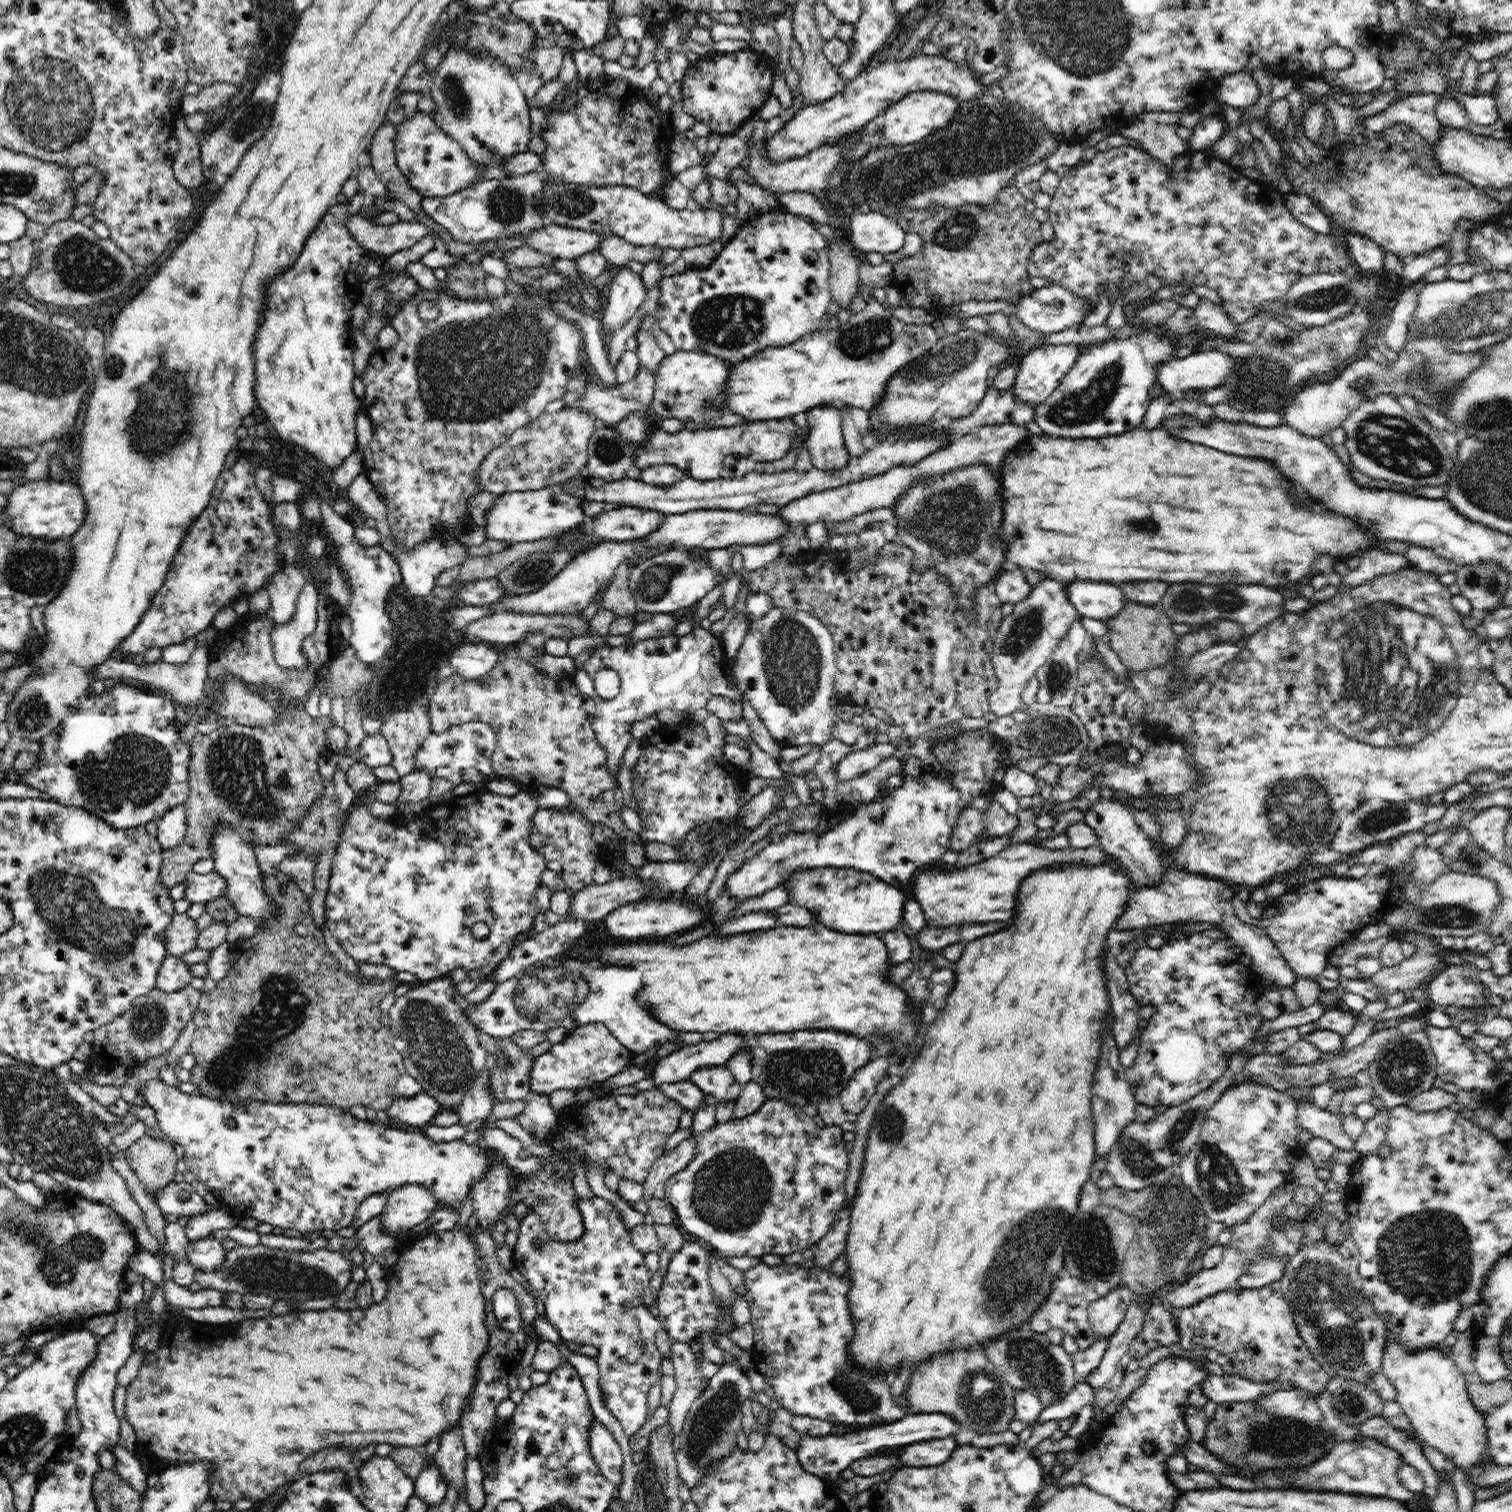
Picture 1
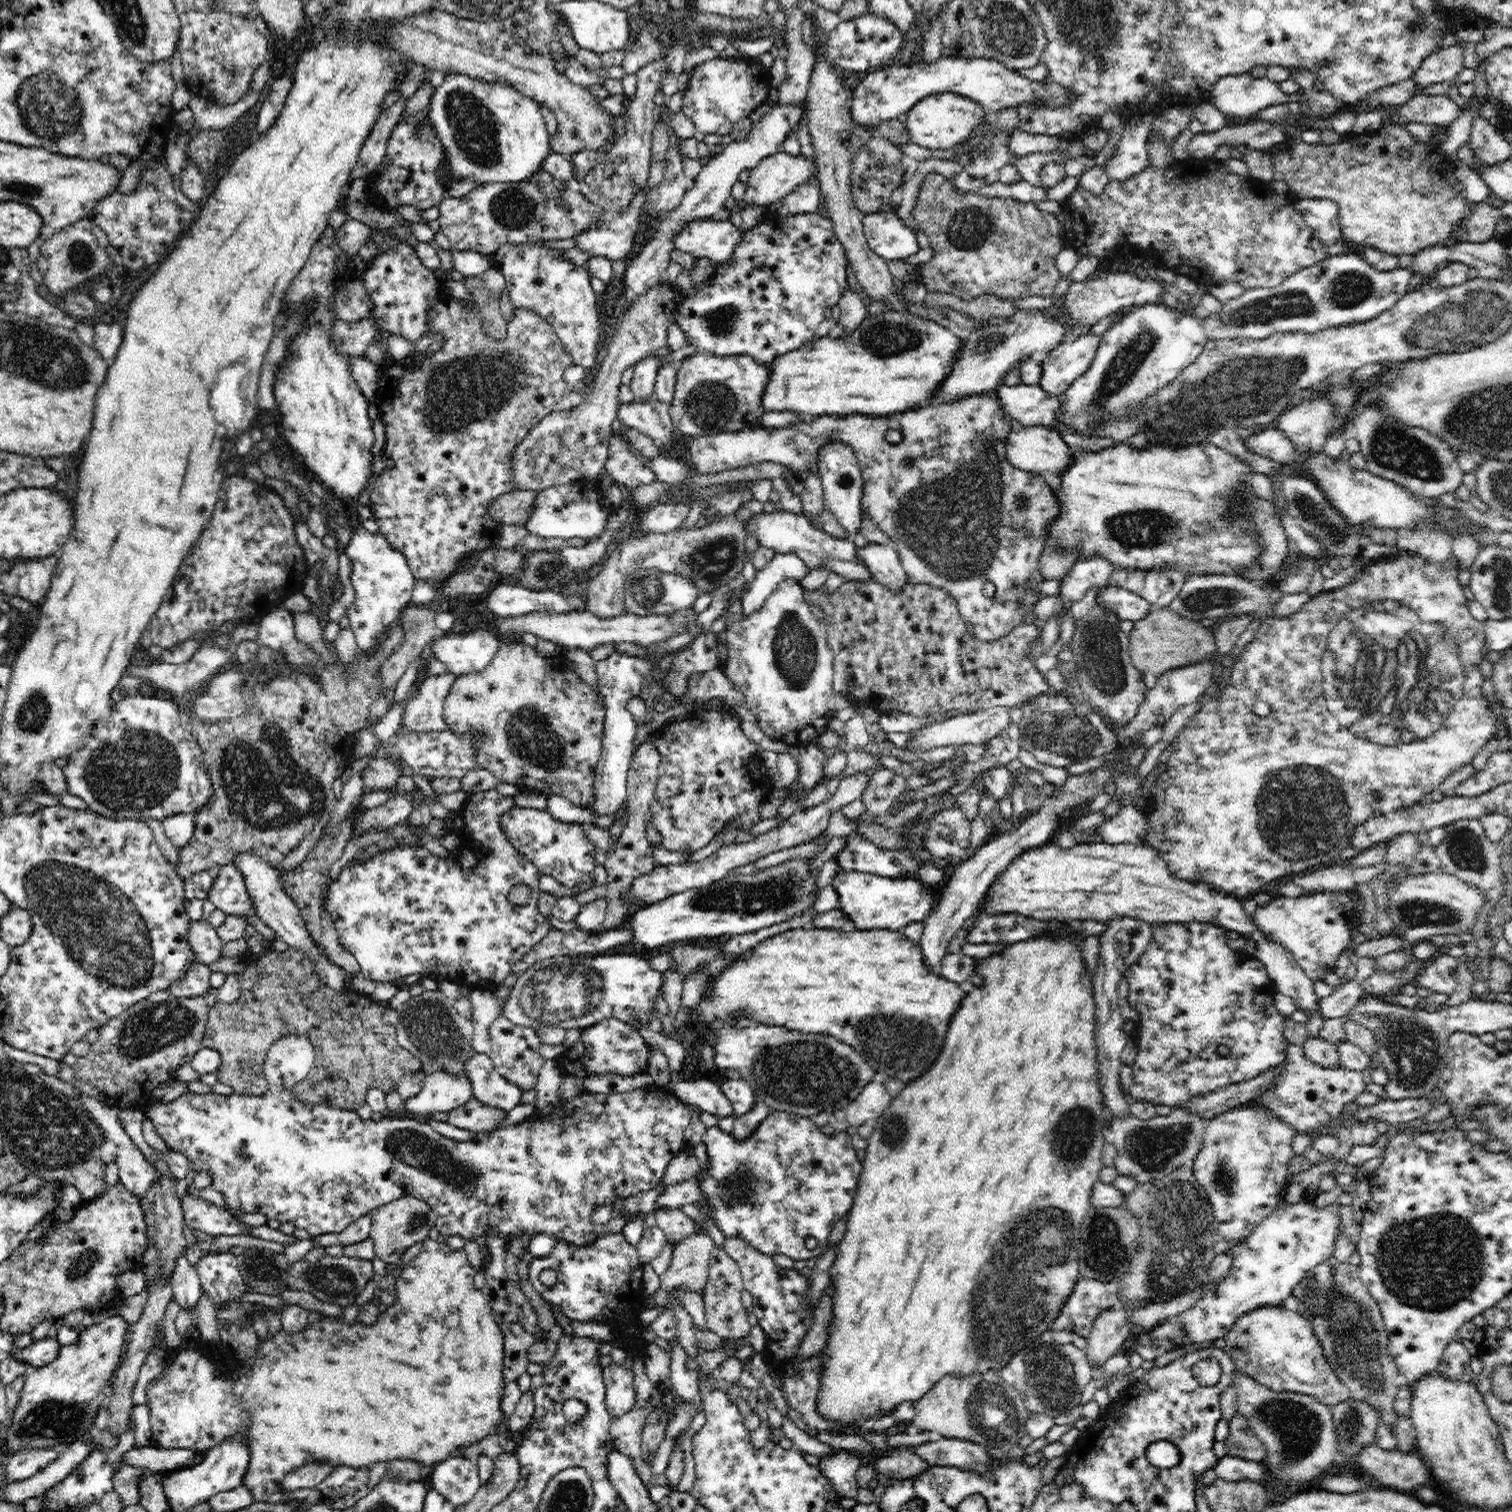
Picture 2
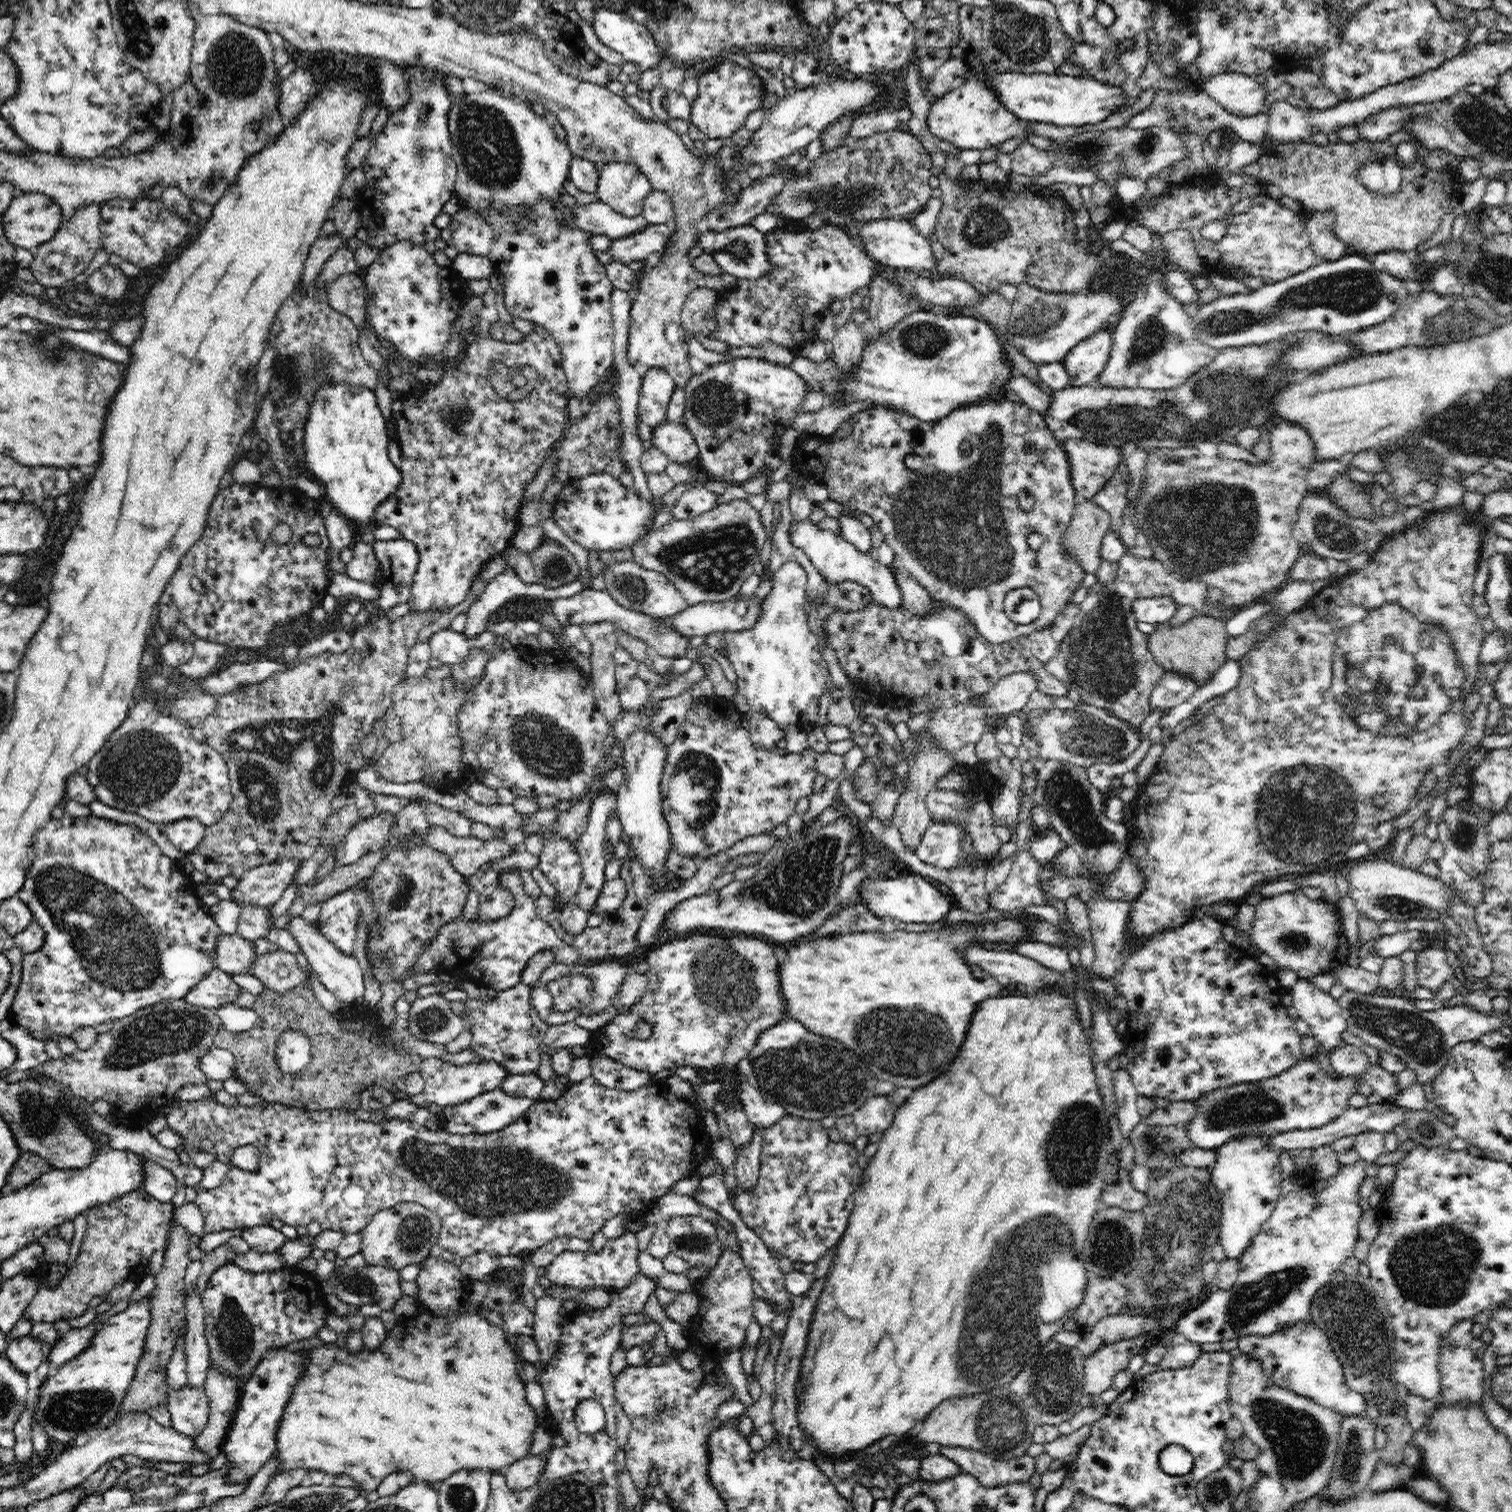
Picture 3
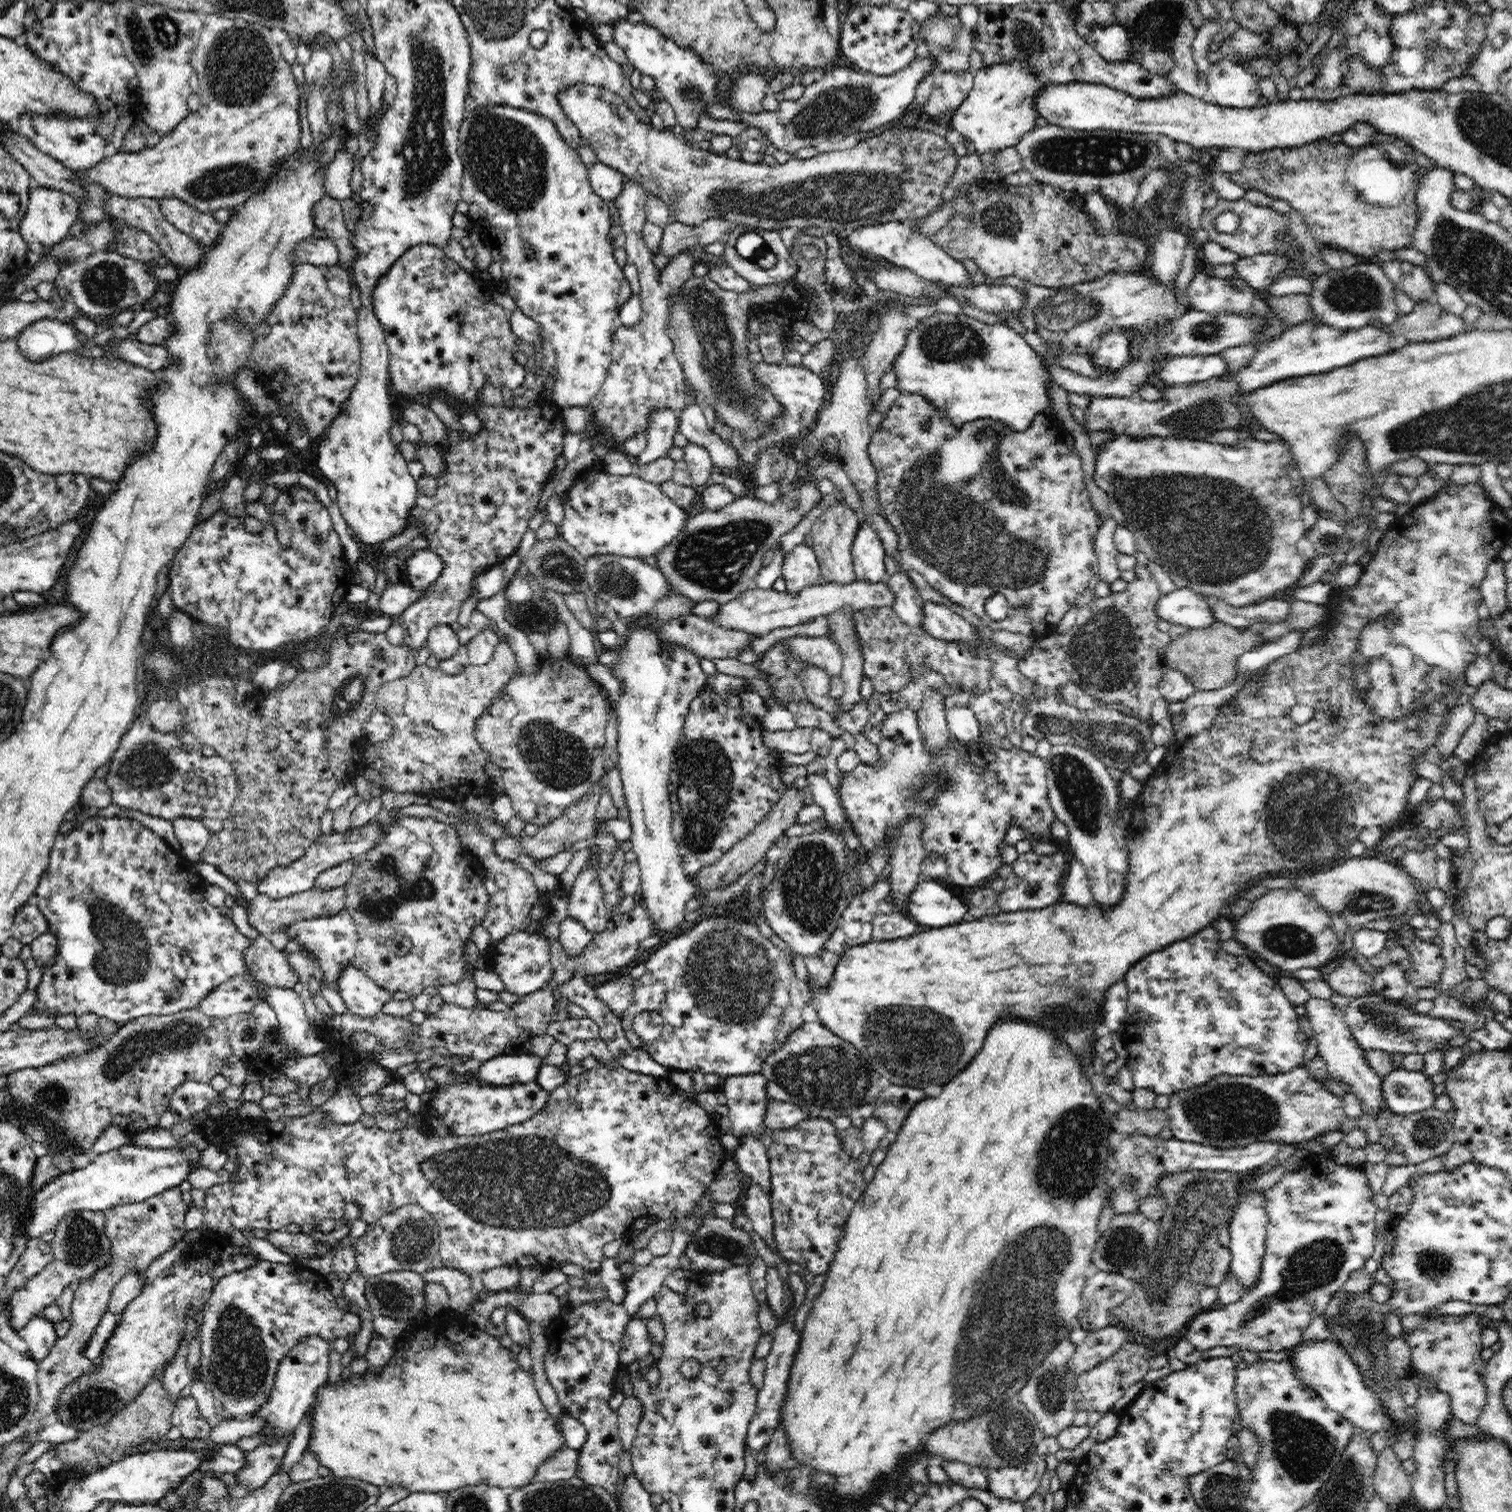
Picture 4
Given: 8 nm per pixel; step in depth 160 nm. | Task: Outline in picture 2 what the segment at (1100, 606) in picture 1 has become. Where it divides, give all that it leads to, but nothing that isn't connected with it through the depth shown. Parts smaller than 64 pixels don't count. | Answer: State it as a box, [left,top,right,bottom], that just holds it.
[1095,585,1154,623]

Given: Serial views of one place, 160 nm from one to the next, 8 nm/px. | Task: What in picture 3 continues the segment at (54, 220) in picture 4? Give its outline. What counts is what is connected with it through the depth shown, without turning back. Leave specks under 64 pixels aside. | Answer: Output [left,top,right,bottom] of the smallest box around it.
[4,193,64,250]

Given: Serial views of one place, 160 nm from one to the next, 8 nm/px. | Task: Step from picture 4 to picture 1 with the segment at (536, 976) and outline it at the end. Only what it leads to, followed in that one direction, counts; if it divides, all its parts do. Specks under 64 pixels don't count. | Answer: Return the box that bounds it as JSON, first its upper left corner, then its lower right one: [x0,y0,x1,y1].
[325,790,546,980]

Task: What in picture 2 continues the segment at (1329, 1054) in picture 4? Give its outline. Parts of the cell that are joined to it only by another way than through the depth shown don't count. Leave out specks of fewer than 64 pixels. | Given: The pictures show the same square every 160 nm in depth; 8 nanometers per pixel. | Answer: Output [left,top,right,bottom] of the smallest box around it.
[982,843,1319,1016]

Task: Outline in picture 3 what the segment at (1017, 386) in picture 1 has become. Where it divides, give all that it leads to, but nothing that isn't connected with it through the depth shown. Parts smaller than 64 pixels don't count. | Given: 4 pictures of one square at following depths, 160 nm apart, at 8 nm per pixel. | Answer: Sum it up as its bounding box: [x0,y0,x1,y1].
[1061,330,1112,387]

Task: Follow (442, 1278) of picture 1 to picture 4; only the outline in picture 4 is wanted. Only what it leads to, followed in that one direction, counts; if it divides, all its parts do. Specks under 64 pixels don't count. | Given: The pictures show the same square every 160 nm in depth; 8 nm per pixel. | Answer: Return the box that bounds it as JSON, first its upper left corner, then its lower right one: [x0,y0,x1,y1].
[171,1315,565,1494]

